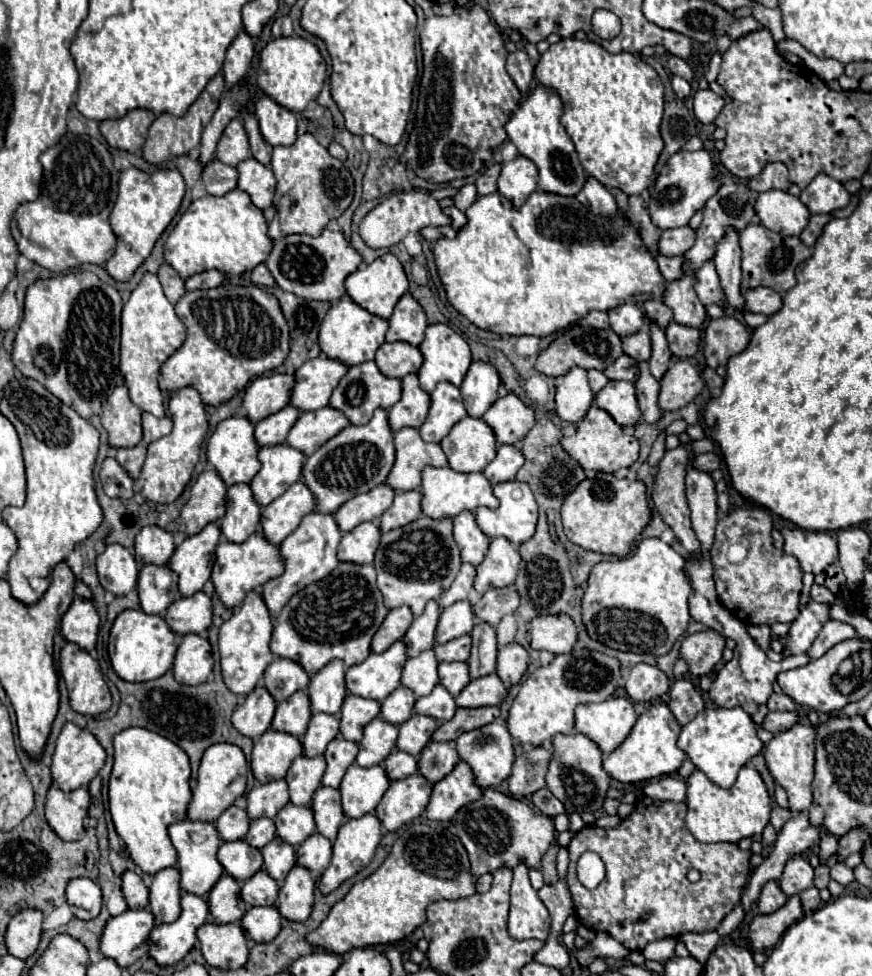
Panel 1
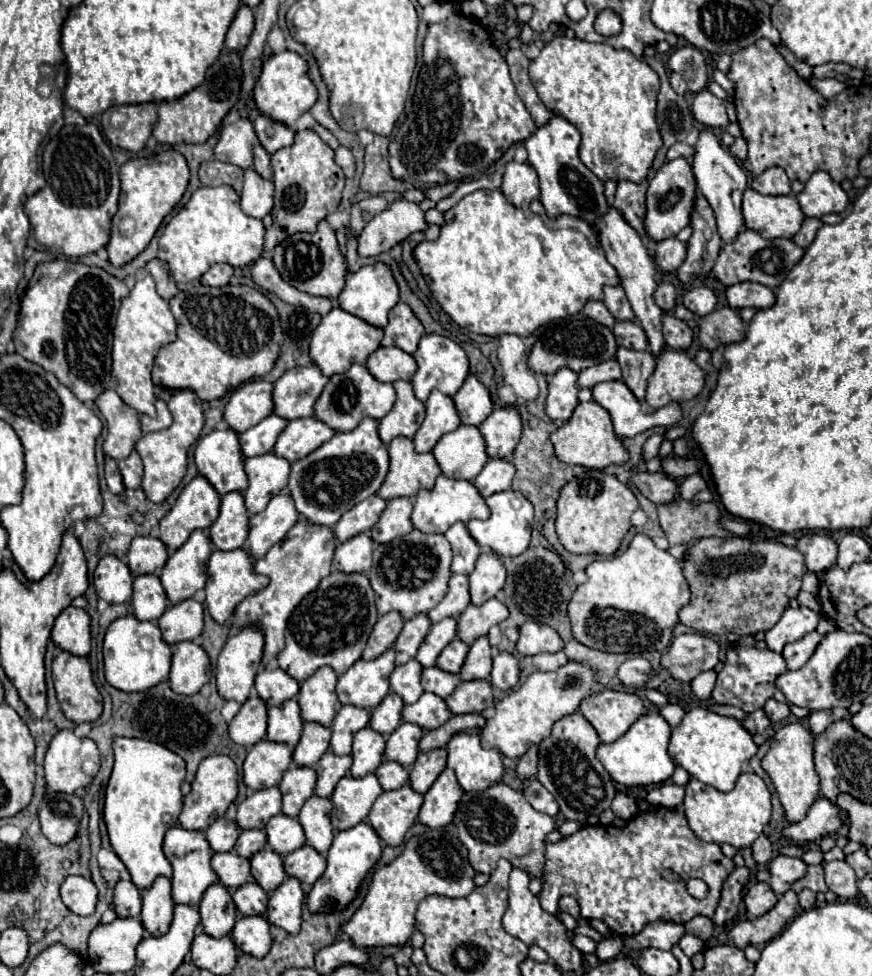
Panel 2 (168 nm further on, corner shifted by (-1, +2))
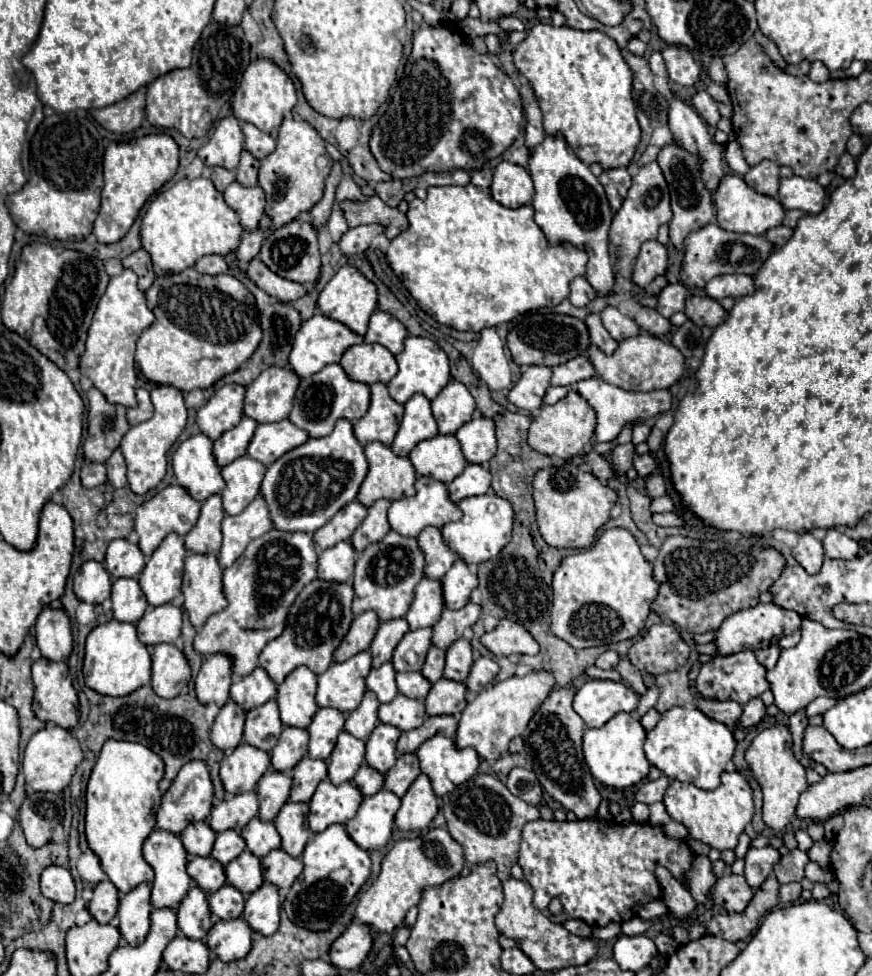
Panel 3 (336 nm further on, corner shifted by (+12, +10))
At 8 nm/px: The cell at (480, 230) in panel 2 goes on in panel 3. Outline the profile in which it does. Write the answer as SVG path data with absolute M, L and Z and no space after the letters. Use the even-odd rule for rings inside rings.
M432 186L426 198L414 198L406 212L408 230L390 240L386 260L396 278L412 294L418 306L444 326L460 332L480 332L518 314L536 308L558 306L570 294L570 282L586 274L586 254L570 244L548 246L540 226L534 222L532 206L516 210L498 204L488 188L468 186Z

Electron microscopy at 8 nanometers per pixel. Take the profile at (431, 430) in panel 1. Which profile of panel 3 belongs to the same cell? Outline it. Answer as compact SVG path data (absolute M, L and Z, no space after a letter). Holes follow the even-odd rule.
M416 394L404 404L404 418L390 448L396 456L408 456L418 442L434 438L436 434L438 426L432 416L430 400L422 394Z

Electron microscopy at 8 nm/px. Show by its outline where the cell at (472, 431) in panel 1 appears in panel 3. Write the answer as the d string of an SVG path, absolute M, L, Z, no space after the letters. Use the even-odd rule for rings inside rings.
M434 436L414 446L410 462L418 476L430 476L450 484L466 466L466 458L454 436Z

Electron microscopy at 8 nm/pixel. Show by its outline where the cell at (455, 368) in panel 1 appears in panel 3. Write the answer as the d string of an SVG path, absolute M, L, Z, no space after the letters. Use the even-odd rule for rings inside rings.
M408 336L404 340L404 352L396 356L396 362L398 362L398 374L388 382L388 392L392 400L396 400L398 404L404 404L414 394L424 394L428 400L434 400L434 396L438 396L440 390L450 382L448 358L444 350L428 338Z

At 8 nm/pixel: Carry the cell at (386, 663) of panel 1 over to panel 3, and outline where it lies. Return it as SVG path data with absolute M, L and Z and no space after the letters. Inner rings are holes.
M368 650L352 656L346 662L334 662L324 674L318 676L316 704L320 708L336 708L344 714L358 708L366 692L366 676L372 666Z

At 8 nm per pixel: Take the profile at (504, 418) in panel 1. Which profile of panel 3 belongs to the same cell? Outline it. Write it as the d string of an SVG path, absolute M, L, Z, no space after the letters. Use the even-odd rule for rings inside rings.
M476 416L456 432L462 454L470 464L486 464L496 454L494 422L484 416Z

